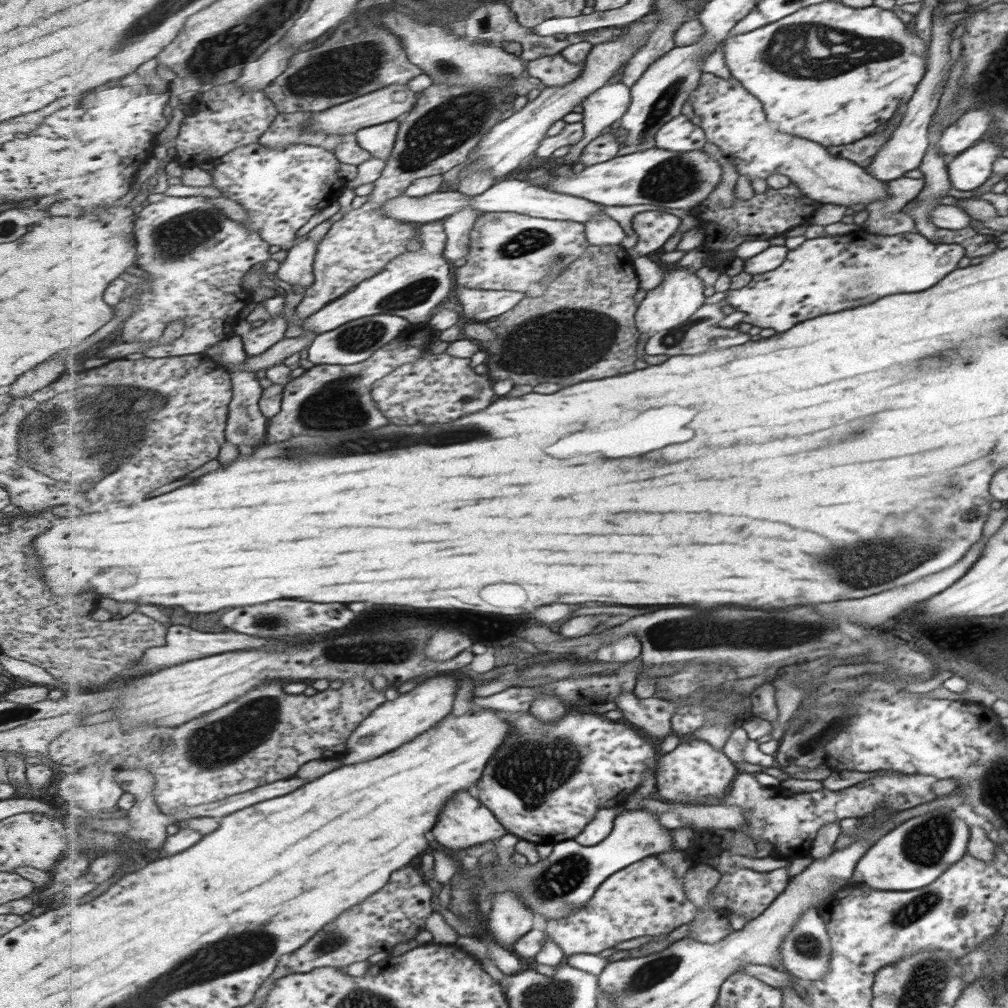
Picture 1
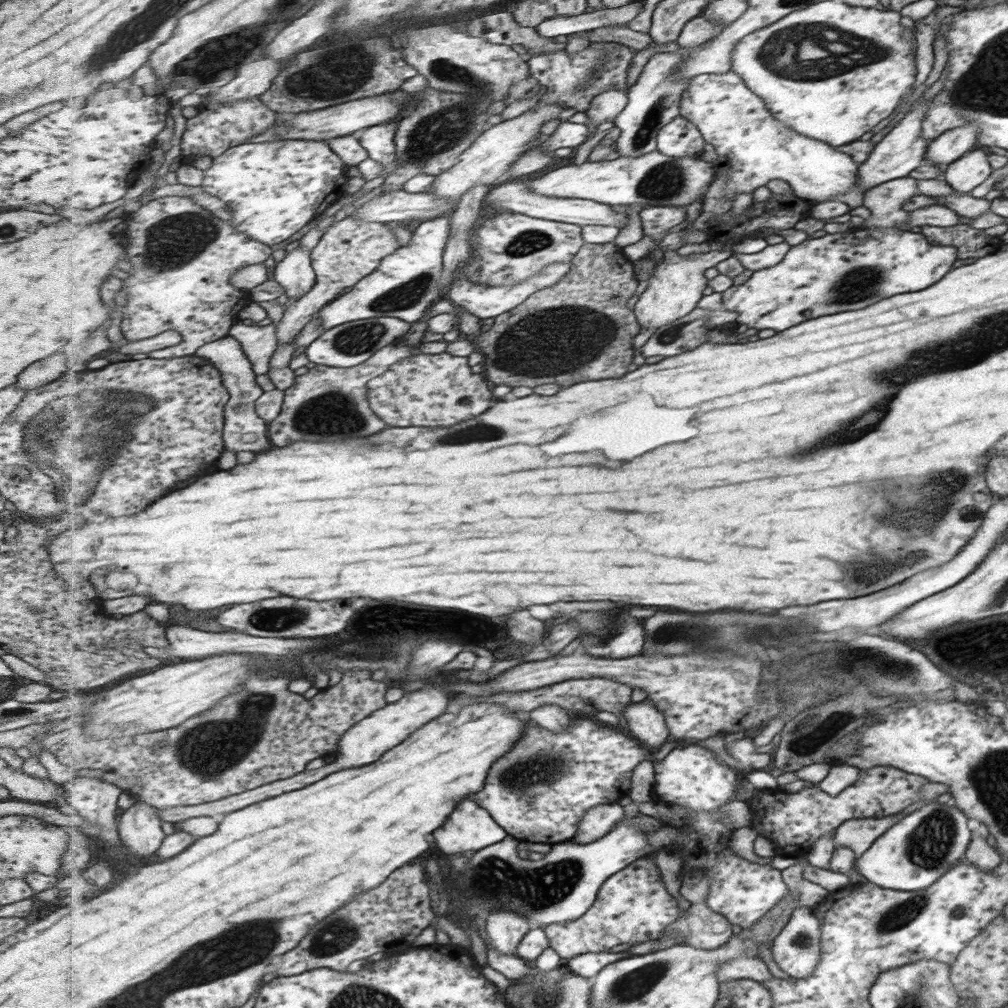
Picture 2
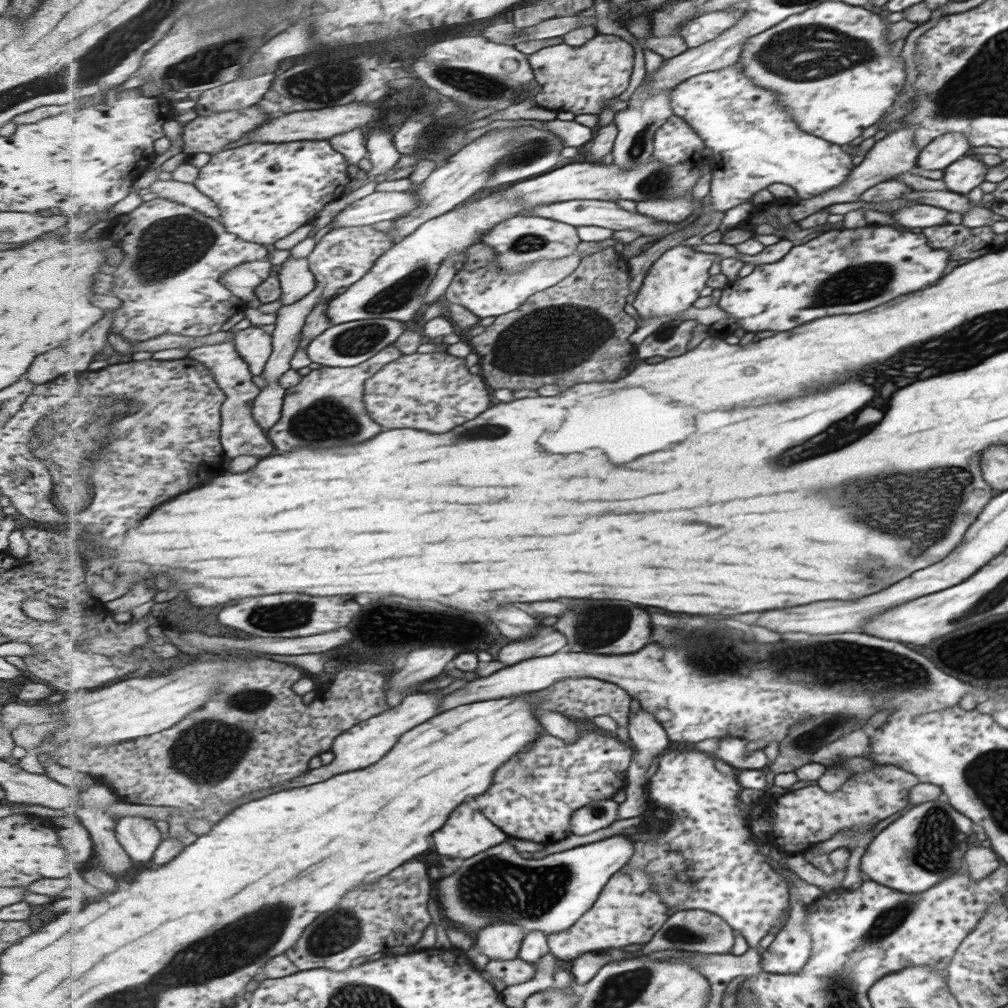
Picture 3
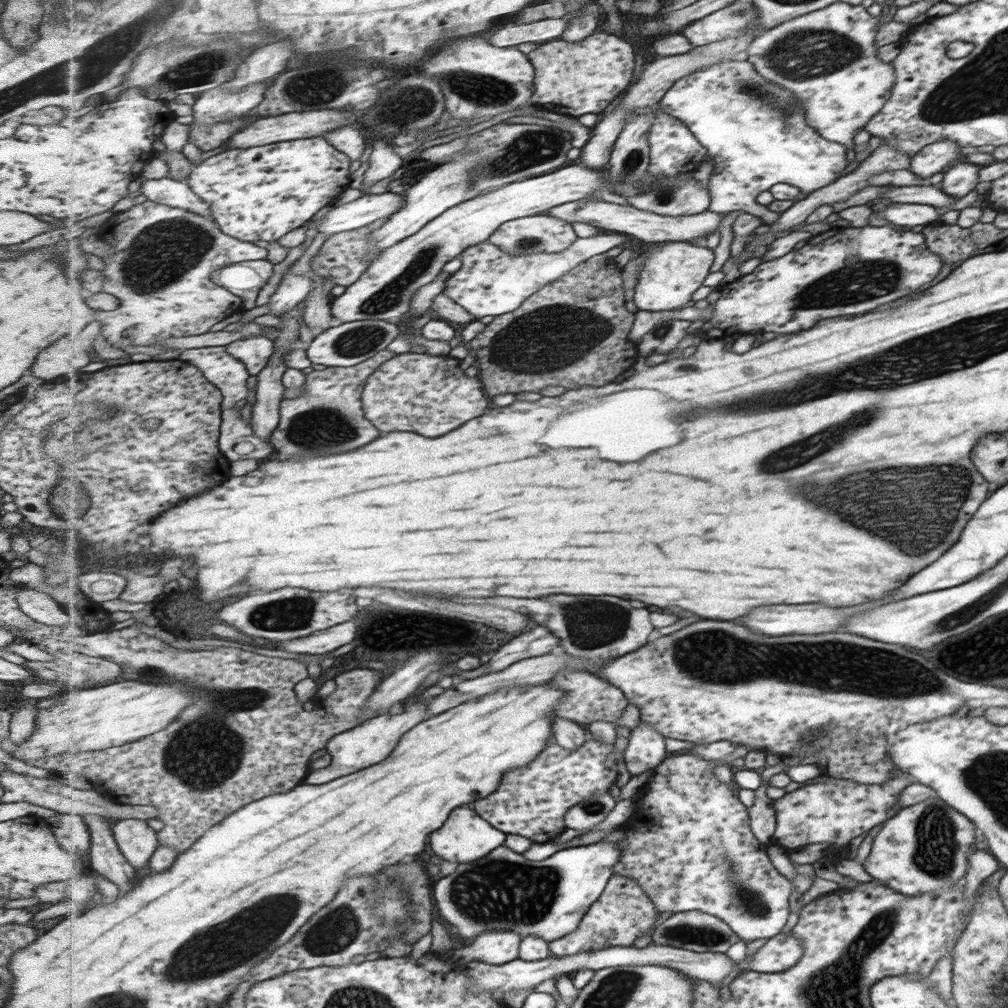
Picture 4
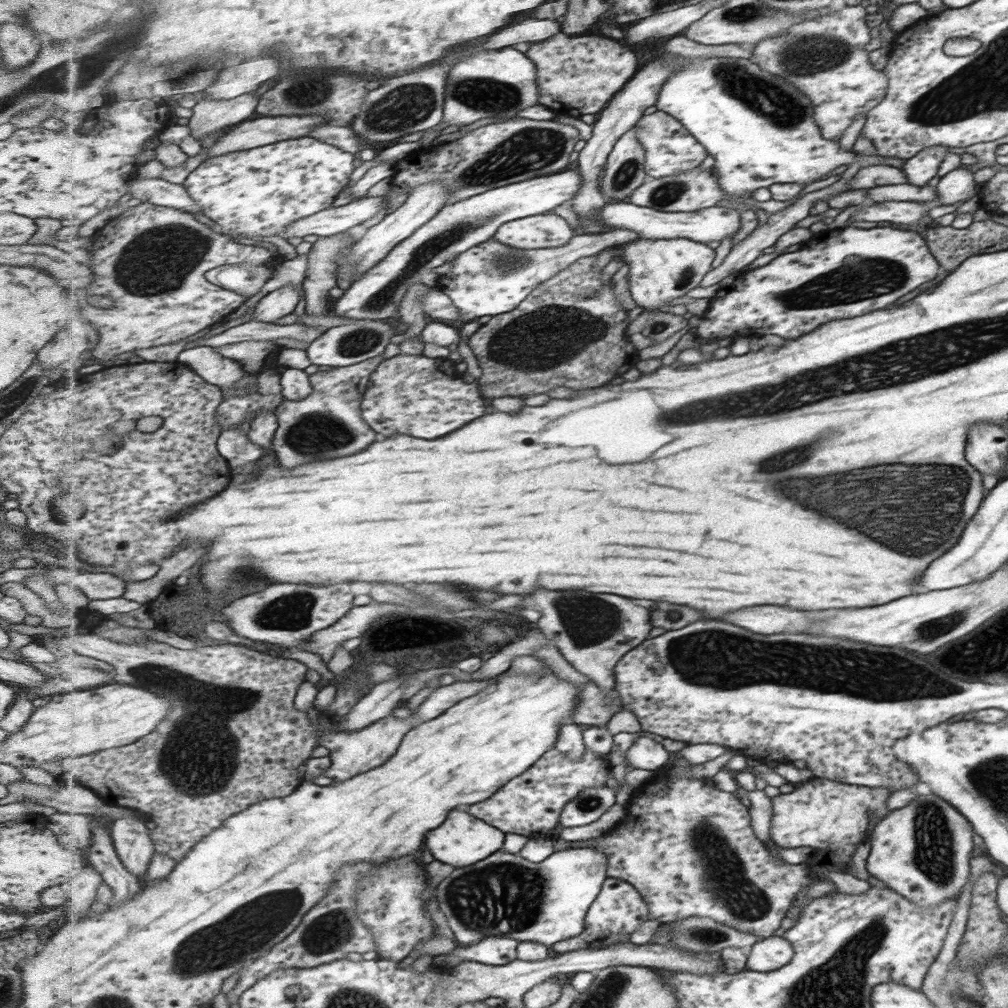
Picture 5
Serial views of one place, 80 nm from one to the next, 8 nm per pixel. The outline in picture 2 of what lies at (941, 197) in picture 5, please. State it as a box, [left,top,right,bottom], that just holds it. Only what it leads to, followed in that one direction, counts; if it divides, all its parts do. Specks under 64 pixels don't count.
[942,146,992,194]

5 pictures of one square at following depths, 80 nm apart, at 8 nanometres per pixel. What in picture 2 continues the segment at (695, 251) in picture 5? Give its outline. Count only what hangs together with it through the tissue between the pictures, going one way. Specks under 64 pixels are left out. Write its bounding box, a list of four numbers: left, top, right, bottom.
[635,251,731,333]

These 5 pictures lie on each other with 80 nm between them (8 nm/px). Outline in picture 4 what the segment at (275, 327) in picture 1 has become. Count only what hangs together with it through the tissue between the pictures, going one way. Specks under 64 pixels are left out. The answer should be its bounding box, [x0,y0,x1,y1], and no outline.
[226,335,276,376]

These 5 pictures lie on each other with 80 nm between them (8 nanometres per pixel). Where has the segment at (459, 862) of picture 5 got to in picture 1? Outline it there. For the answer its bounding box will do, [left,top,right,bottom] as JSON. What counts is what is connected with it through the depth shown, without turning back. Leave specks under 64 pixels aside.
[435,790,507,850]

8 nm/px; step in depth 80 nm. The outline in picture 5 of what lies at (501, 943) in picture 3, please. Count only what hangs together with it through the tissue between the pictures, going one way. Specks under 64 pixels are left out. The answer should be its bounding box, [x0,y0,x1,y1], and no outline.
[455,936,520,965]

